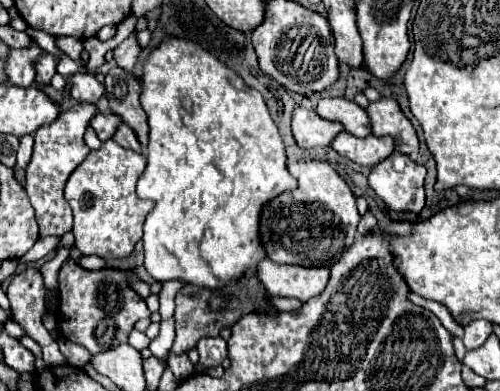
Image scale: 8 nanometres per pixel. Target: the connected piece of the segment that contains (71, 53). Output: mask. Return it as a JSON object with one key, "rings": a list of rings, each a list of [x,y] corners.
{"rings":[[[60,36],[60,38],[56,40],[56,45],[63,53],[76,61],[80,66],[84,66],[81,60],[81,52],[84,49],[82,41],[70,38],[69,36]]]}

